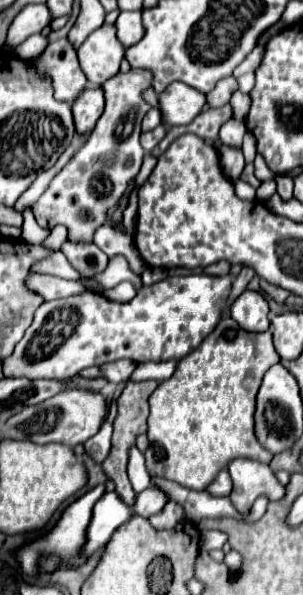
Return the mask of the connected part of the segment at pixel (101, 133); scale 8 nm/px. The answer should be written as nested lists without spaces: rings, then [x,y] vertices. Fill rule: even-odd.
[[[135,69],[119,73],[109,79],[107,85],[103,85],[105,111],[87,137],[87,143],[57,173],[41,199],[31,207],[37,223],[43,229],[65,225],[69,241],[91,243],[97,227],[107,223],[107,211],[117,205],[127,185],[137,177],[141,169],[141,161],[145,155],[139,143],[141,119],[151,109],[149,103],[143,101],[141,91],[147,87],[151,87],[151,73]]]

